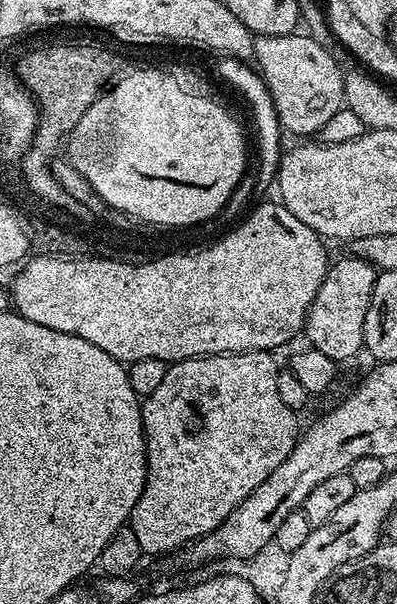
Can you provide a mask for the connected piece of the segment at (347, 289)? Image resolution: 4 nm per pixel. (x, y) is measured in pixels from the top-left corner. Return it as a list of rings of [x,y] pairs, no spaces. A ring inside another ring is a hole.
[[[351,255],[329,264],[328,274],[324,277],[322,287],[318,287],[318,295],[314,295],[314,303],[302,330],[303,336],[308,336],[307,344],[311,348],[322,351],[322,355],[330,355],[330,359],[338,363],[344,363],[356,352],[361,352],[366,311],[370,307],[370,295],[374,291],[377,272],[370,262]]]

